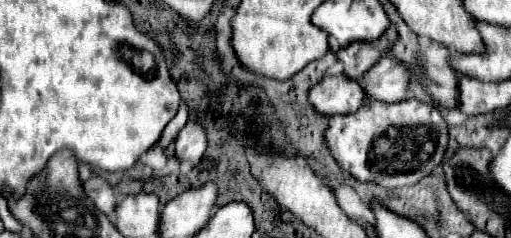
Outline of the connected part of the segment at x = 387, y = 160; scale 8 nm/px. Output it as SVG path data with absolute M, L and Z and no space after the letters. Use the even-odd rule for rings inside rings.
M406 99L398 103L382 103L382 101L366 101L356 113L334 115L330 117L330 127L326 131L328 147L334 159L350 171L360 181L372 181L380 187L410 187L416 185L422 177L430 175L434 167L444 163L448 149L448 125L442 119L438 107L434 103L422 103L418 99Z

